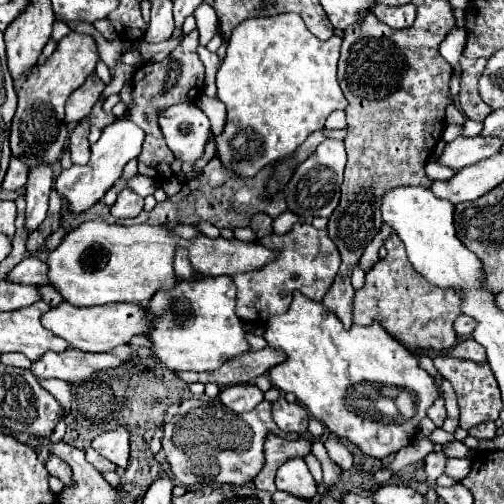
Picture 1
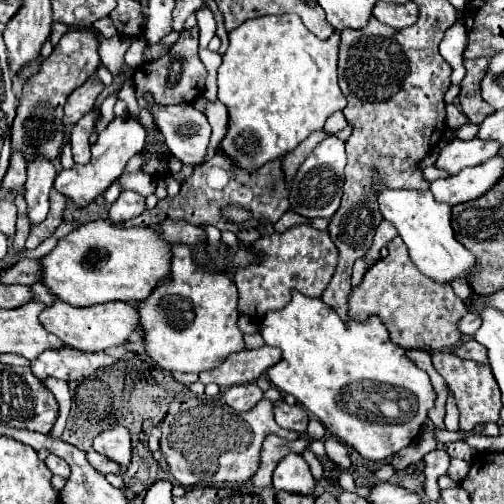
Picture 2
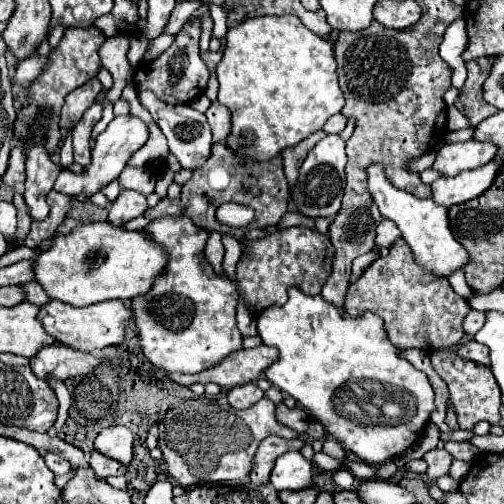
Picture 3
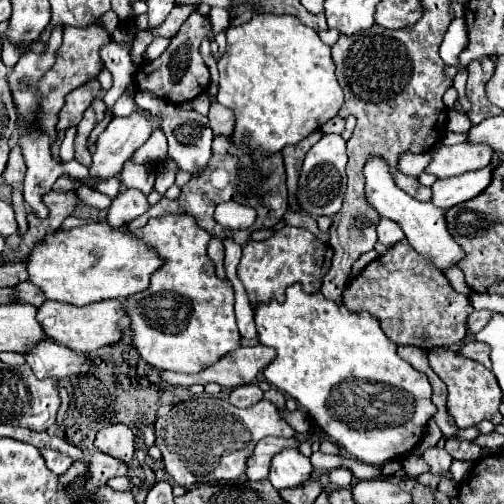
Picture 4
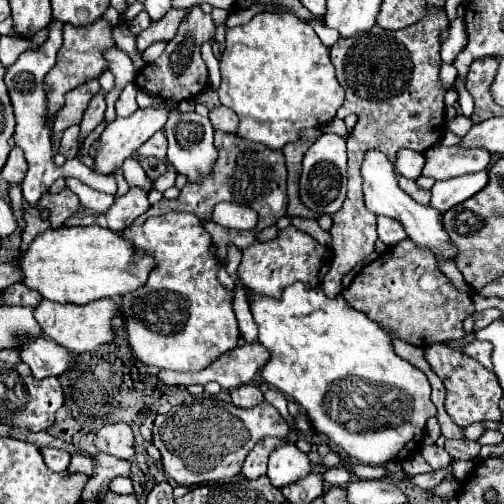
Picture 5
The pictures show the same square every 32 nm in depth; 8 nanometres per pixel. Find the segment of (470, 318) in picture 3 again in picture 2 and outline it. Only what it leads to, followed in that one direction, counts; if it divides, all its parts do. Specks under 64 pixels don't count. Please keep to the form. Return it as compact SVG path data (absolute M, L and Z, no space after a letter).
M468 312L462 320L460 320L460 332L466 336L472 336L476 332L476 328L480 328L480 316L476 316L474 312Z

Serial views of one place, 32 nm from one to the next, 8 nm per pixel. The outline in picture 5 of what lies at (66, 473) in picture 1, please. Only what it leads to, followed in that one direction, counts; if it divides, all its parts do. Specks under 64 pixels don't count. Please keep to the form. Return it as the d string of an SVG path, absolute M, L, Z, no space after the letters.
M44 446L44 448L40 448L40 452L42 452L42 458L44 458L46 466L48 466L50 470L54 470L54 472L62 472L62 470L66 470L68 464L70 464L70 454L64 452L64 450L60 450L60 448Z

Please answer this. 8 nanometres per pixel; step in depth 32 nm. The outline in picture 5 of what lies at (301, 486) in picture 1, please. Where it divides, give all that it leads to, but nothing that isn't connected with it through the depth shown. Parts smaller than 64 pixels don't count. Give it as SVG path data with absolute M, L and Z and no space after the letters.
M284 442L280 448L274 448L268 458L268 472L266 476L274 486L286 486L296 482L298 478L310 472L310 460L304 452L298 450L296 444Z

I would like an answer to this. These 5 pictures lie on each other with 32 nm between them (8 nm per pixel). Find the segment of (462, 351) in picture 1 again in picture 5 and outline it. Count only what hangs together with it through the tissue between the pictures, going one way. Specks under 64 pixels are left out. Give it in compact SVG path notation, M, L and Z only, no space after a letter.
M474 340L470 342L464 352L472 358L476 358L486 370L492 370L492 344L488 342L482 342L482 340Z

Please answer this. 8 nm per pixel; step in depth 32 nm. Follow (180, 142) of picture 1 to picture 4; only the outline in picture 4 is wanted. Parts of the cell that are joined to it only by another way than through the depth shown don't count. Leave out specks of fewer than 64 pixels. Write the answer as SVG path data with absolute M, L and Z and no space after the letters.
M144 90L136 92L136 104L140 108L146 108L146 110L156 110L156 112L160 112L164 116L162 132L168 138L168 158L174 160L180 170L190 172L192 176L196 176L196 174L206 170L210 158L214 156L214 152L212 152L214 134L212 134L212 128L210 128L206 116L198 114L196 110L184 110L184 108L180 108L176 104L168 104L168 102L160 100L154 94L144 92Z

